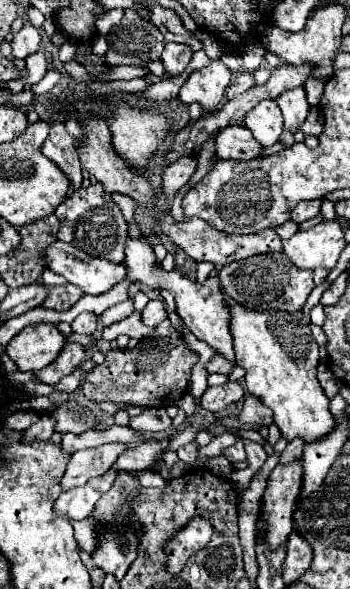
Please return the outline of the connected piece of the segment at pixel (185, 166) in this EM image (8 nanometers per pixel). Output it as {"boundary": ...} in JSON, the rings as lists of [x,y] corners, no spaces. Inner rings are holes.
{"boundary":[[[181,157],[165,169],[165,173],[163,173],[163,193],[165,193],[167,203],[173,201],[175,193],[191,179],[195,169],[197,169],[197,157]]]}

